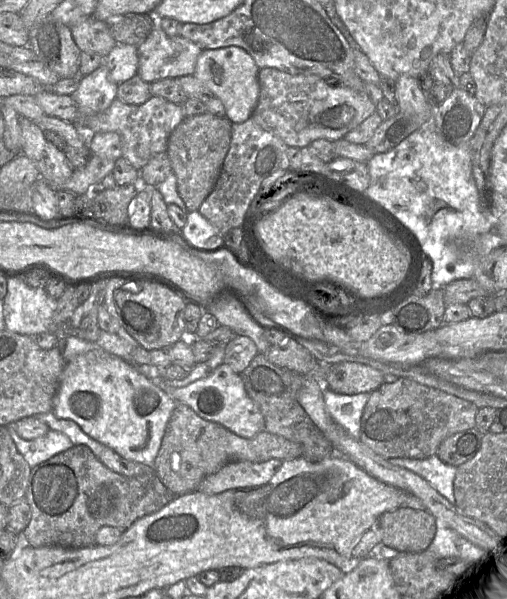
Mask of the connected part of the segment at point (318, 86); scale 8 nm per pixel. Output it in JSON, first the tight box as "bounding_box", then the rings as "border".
{"bounding_box":[251,67,376,148],"border":[[[268,67],[259,70],[258,81],[260,95],[251,118],[290,147],[303,148],[317,139],[341,139],[376,112],[376,105],[365,93],[333,86],[319,76],[293,75]]]}

